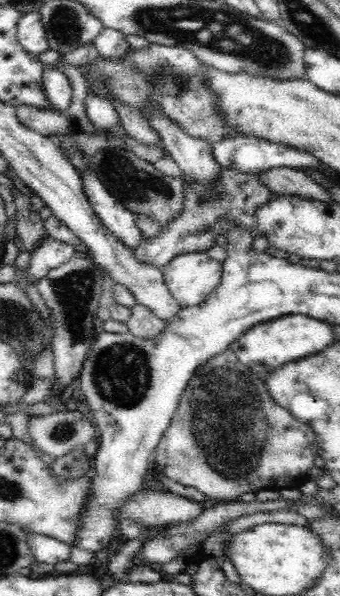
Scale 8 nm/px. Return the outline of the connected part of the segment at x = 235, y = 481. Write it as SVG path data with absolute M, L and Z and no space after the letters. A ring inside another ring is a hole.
M231 349L224 350L221 354L216 354L211 360L202 364L190 377L188 385L182 392L181 400L174 412L174 418L171 420L170 426L165 430L163 436L160 438L157 448L155 448L152 458L152 468L159 472L160 476L167 476L171 480L175 480L177 484L183 484L185 488L196 488L202 492L206 498L207 496L219 496L219 502L233 502L238 500L237 492L253 492L261 490L261 488L268 488L280 490L281 488L299 488L305 481L311 480L308 475L309 470L314 466L313 461L318 456L318 448L316 443L316 436L312 429L300 421L297 421L292 413L281 408L276 401L269 396L268 389L265 388L263 376L259 378L253 369L241 364L237 359L237 355Z

